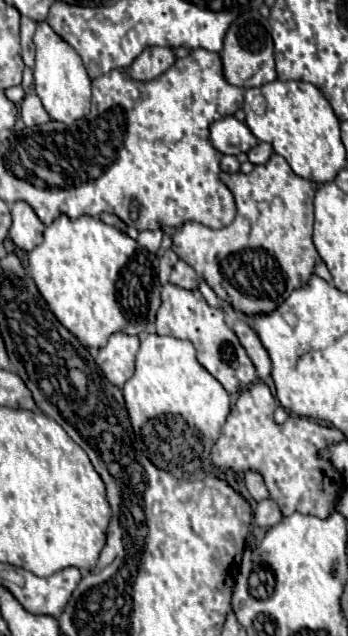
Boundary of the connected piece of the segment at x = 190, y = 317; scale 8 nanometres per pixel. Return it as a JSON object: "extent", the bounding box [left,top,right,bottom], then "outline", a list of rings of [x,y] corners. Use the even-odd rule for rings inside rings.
{"extent":[156,283,256,393],"outline":[[[166,283],[162,287],[162,307],[156,315],[156,331],[158,335],[170,335],[176,339],[190,341],[196,347],[200,365],[210,375],[214,375],[228,393],[240,393],[256,379],[256,371],[250,357],[224,321],[224,311],[210,307],[200,291],[186,291],[172,283]]]}

